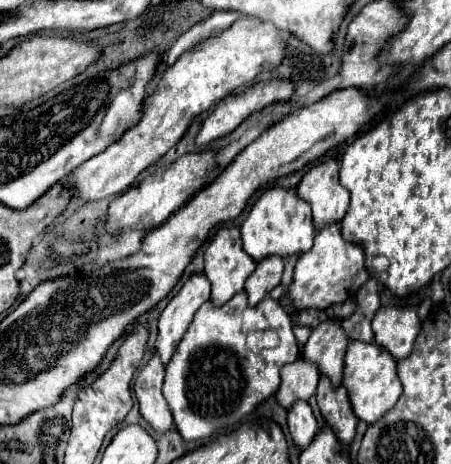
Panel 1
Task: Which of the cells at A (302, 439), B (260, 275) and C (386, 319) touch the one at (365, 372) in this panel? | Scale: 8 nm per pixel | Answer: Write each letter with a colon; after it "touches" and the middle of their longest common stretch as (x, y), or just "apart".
A: apart
B: apart
C: touches (385, 348)

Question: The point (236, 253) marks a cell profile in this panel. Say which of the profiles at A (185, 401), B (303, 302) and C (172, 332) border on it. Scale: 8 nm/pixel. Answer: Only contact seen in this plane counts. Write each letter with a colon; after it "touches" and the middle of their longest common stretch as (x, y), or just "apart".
A: touches (226, 300)
B: apart
C: touches (210, 284)

